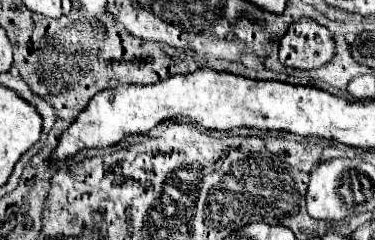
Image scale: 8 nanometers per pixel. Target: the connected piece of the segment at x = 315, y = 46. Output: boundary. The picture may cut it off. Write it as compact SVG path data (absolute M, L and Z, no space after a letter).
M298 19L280 39L278 59L296 69L324 67L336 55L336 43L330 31L310 19Z

